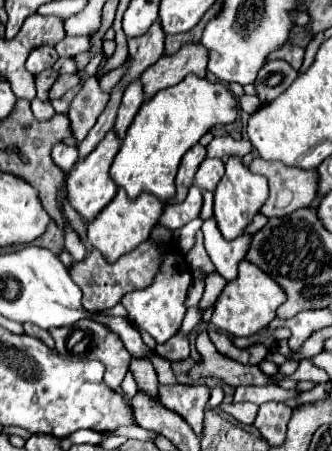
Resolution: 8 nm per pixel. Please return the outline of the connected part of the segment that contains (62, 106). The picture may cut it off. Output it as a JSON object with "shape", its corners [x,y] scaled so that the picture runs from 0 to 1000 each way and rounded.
{"shape":[[[250,175],[241,177],[238,186],[229,193],[196,206],[190,215],[154,224],[154,231],[172,253],[205,251],[214,224],[226,215],[226,208],[232,208],[232,204],[238,204],[238,200],[244,197],[244,186],[250,186]]]}

